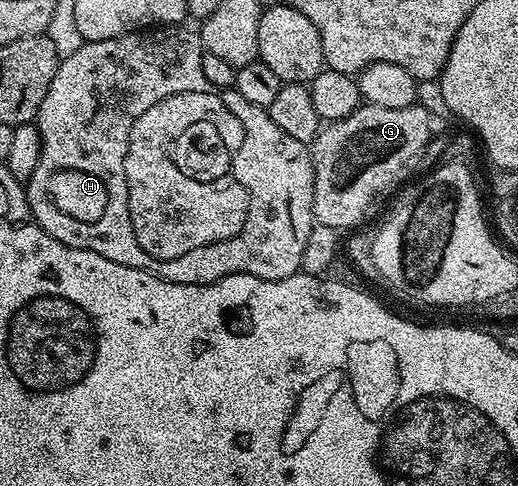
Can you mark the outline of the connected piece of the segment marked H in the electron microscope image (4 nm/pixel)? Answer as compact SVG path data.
M168 25L163 29L145 29L97 43L84 41L76 52L61 58L54 73L54 81L50 81L50 89L46 89L42 109L38 109L34 120L42 137L42 153L34 173L26 180L32 216L40 228L62 245L98 253L98 257L106 257L106 261L118 261L118 265L143 271L152 271L154 268L155 274L171 283L199 285L231 275L253 275L259 279L281 279L295 275L300 271L302 253L306 250L306 241L316 223L312 153L302 141L294 141L294 137L282 133L282 129L270 121L265 108L250 105L250 101L246 101L246 97L242 97L242 93L235 89L221 90L219 96L244 130L243 144L235 148L236 156L230 167L232 176L248 191L248 216L244 228L226 241L202 245L198 249L190 249L190 253L182 253L182 257L160 262L147 255L134 237L124 168L134 121L138 121L138 117L142 117L150 105L158 105L158 101L166 97L209 90L202 73L204 44L195 30L184 29L180 25Z

